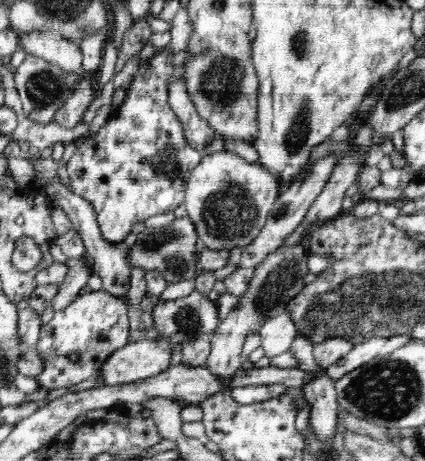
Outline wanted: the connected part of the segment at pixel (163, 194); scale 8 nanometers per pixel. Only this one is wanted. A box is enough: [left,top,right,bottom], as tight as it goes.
[67,48,201,246]

